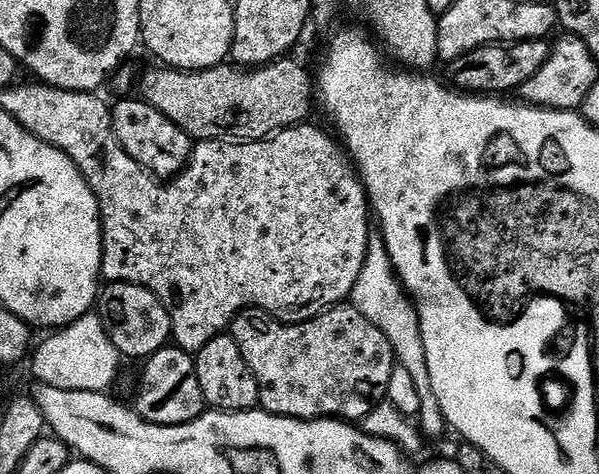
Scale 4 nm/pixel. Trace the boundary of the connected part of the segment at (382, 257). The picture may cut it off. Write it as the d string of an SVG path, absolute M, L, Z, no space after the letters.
M373 229L369 232L367 257L363 261L363 270L359 273L359 280L355 283L355 289L350 295L350 300L352 306L359 309L363 313L363 317L366 317L367 321L371 321L391 341L394 358L398 366L406 369L407 373L414 379L420 403L417 423L423 435L428 440L443 436L449 426L443 417L443 411L431 386L431 375L427 368L426 347L423 345L421 322L419 321L416 304L402 286L397 271L393 268L385 238L381 235L380 230Z

